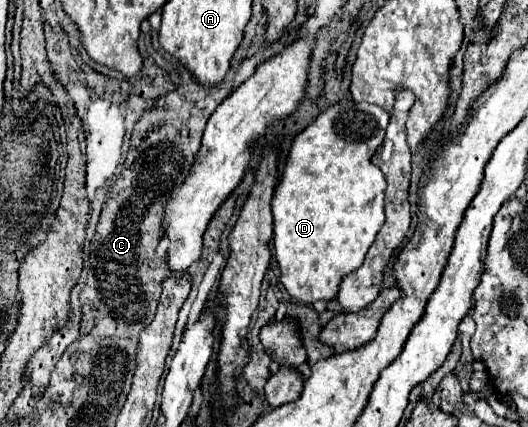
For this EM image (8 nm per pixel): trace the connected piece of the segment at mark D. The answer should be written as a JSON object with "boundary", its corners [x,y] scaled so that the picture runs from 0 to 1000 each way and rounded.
{"boundary":[[[661,230],[623,248],[574,309],[566,309],[547,347],[532,422],[521,440],[517,496],[517,581],[532,637],[532,665],[544,689],[574,712],[600,703],[631,703],[642,684],[646,656],[676,632],[725,529],[725,459],[729,412],[718,389],[703,384],[703,365],[722,342],[737,267],[710,244],[669,239]]]}

